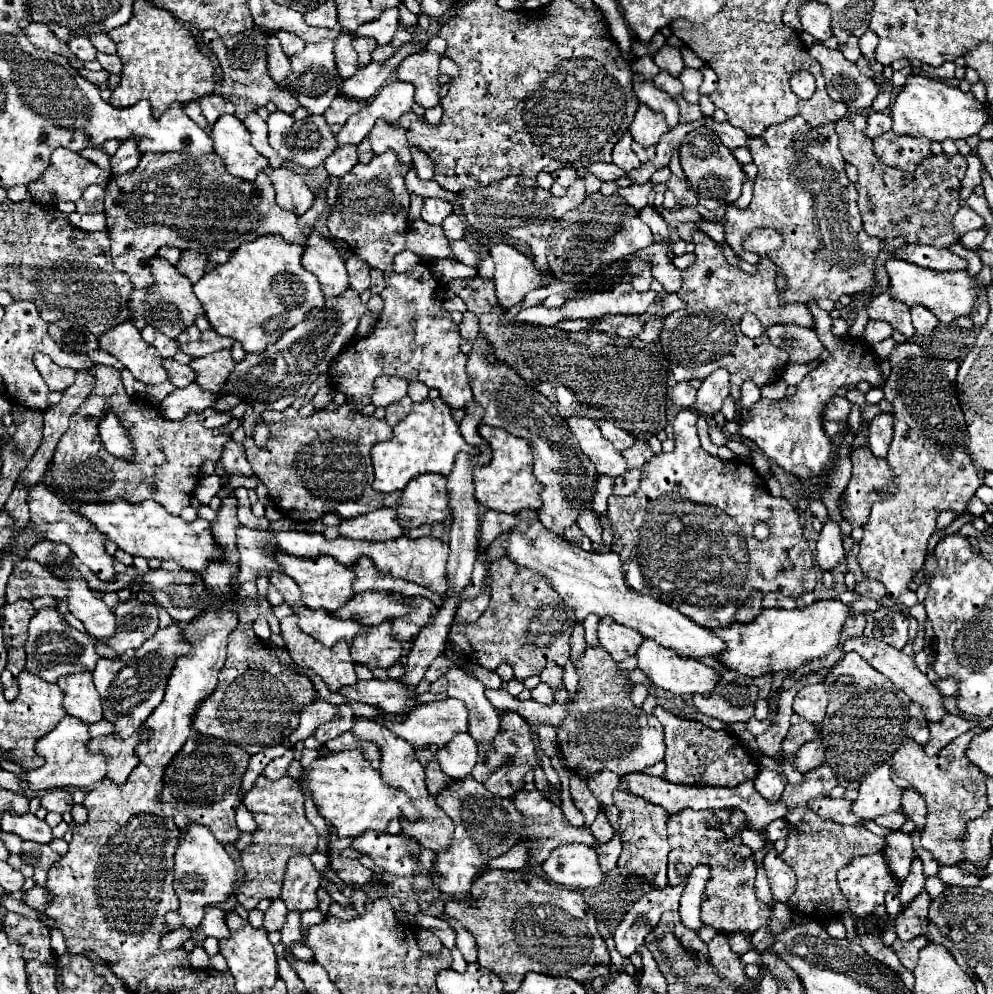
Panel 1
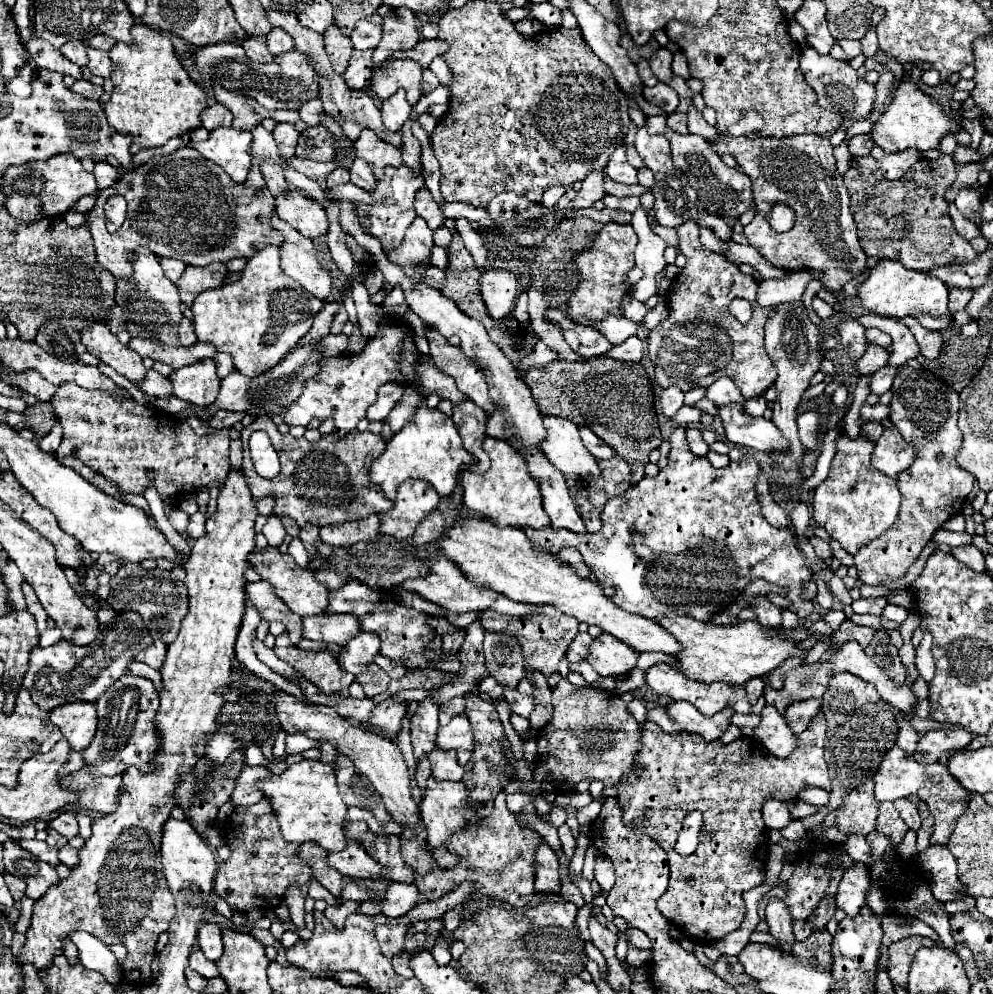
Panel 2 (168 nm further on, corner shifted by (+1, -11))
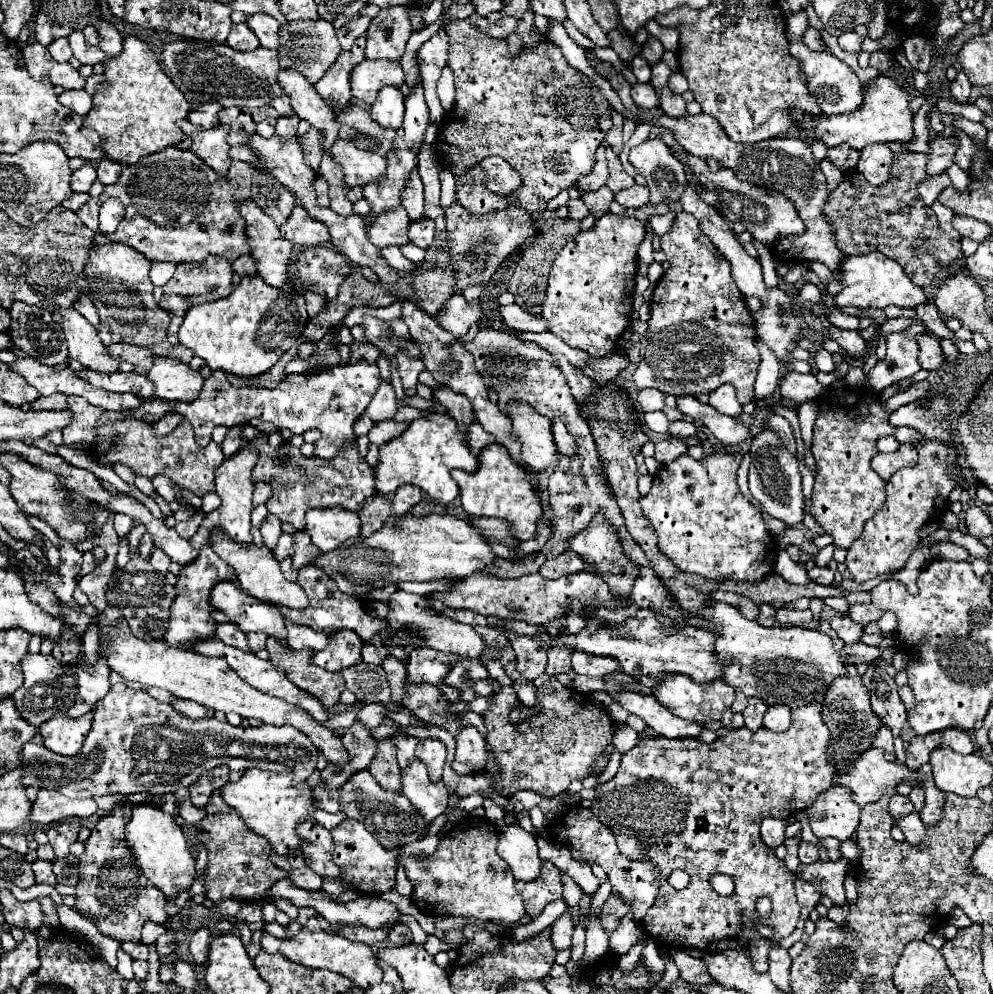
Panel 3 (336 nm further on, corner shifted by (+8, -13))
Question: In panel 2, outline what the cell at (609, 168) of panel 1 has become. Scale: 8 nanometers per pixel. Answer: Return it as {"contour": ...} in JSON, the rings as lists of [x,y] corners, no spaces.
{"contour":[[[605,177],[605,183],[603,183],[605,191],[609,195],[615,195],[615,197],[627,197],[627,195],[643,195],[645,189],[641,185],[623,185],[623,183],[617,183],[613,181],[611,177]]]}

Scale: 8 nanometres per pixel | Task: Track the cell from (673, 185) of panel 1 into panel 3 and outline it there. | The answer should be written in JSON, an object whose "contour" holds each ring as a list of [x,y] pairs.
{"contour":[[[644,141],[630,149],[630,165],[648,181],[650,203],[672,203],[684,193],[684,165],[674,157],[668,145],[660,141]]]}

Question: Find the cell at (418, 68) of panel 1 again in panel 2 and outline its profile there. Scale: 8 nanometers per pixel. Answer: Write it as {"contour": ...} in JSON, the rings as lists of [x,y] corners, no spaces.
{"contour":[[[397,59],[391,65],[381,65],[373,71],[373,93],[379,99],[391,97],[397,89],[407,91],[407,101],[411,105],[417,105],[421,97],[421,79],[423,79],[423,67],[415,63],[413,59]]]}

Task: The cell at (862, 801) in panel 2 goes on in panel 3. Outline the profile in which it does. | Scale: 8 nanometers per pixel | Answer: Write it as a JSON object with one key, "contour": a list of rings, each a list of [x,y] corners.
{"contour":[[[832,785],[806,809],[806,815],[818,839],[834,837],[846,841],[858,827],[860,807],[850,799],[846,787]]]}

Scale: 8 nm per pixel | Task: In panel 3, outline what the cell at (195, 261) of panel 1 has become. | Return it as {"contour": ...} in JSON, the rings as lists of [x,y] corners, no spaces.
{"contour":[[[210,255],[204,263],[180,263],[180,265],[176,265],[174,277],[162,287],[164,295],[162,295],[158,305],[168,315],[184,317],[186,311],[190,307],[194,307],[194,305],[228,297],[230,291],[232,291],[232,283],[230,281],[232,281],[232,267],[230,267],[230,263],[226,259],[216,257],[216,255]]]}

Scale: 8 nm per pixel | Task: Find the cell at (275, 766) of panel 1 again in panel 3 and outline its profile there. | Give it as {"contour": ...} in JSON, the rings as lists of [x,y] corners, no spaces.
{"contour":[[[214,791],[212,799],[210,799],[210,801],[208,801],[208,805],[204,807],[204,811],[206,811],[208,815],[216,815],[216,813],[228,813],[228,811],[230,811],[230,807],[222,801],[220,791]]]}

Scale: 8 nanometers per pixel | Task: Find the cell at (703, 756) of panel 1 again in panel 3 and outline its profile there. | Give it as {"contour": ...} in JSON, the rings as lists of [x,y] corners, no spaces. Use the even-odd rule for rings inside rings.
{"contour":[[[820,703],[792,709],[792,725],[782,733],[768,731],[766,727],[760,731],[740,727],[732,729],[726,737],[716,739],[710,745],[700,743],[698,739],[642,739],[636,747],[622,755],[618,773],[596,789],[590,809],[604,825],[608,825],[610,831],[614,831],[620,853],[632,861],[650,861],[656,865],[656,871],[660,871],[660,893],[654,905],[648,909],[648,915],[644,915],[642,925],[652,939],[662,941],[662,947],[748,951],[754,962],[754,971],[766,973],[771,945],[778,943],[782,937],[790,936],[796,929],[796,921],[800,917],[800,905],[794,895],[796,877],[760,839],[760,823],[772,815],[784,819],[784,815],[804,811],[804,807],[810,807],[816,797],[832,785],[836,769],[828,761],[826,749],[830,731],[822,721],[820,709]],[[674,869],[684,869],[692,877],[690,885],[682,891],[676,891],[668,883],[668,875]],[[712,873],[726,873],[732,877],[732,897],[722,897],[710,887],[708,879]],[[762,896],[772,902],[772,912],[766,923],[776,930],[776,934],[770,939],[746,941],[744,933],[754,933],[758,921],[754,903]]]}

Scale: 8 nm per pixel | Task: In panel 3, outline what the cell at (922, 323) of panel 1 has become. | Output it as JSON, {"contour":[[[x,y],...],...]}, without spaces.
{"contour":[[[920,335],[918,345],[920,345],[920,359],[918,361],[920,361],[922,369],[926,369],[926,371],[940,369],[944,363],[944,353],[942,353],[938,339],[934,335]]]}

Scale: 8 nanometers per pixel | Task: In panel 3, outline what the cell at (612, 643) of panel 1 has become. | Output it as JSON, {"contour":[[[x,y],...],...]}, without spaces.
{"contour":[[[574,651],[572,653],[572,671],[588,677],[604,677],[608,673],[618,671],[620,665],[616,665],[616,659],[612,657],[594,657],[588,653]]]}

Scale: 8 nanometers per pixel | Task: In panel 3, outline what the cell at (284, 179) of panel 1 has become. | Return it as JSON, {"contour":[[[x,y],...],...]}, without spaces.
{"contour":[[[302,205],[294,207],[288,221],[280,227],[280,233],[296,247],[316,247],[328,243],[328,227],[312,219]]]}

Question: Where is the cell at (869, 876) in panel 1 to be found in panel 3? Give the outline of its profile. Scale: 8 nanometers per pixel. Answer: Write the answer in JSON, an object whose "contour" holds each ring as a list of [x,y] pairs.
{"contour":[[[842,857],[838,861],[816,861],[810,865],[798,865],[796,869],[796,877],[804,879],[804,881],[812,881],[812,879],[820,879],[822,885],[822,895],[830,897],[836,905],[842,905],[846,901],[844,897],[844,877],[846,877],[846,865],[848,861]]]}

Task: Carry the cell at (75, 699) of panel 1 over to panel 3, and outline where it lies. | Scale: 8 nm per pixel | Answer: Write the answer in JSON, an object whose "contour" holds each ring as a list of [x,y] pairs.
{"contour":[[[92,713],[82,715],[78,719],[56,715],[44,725],[40,725],[40,735],[44,739],[44,747],[48,747],[50,751],[74,757],[80,753],[90,727],[92,727]]]}

